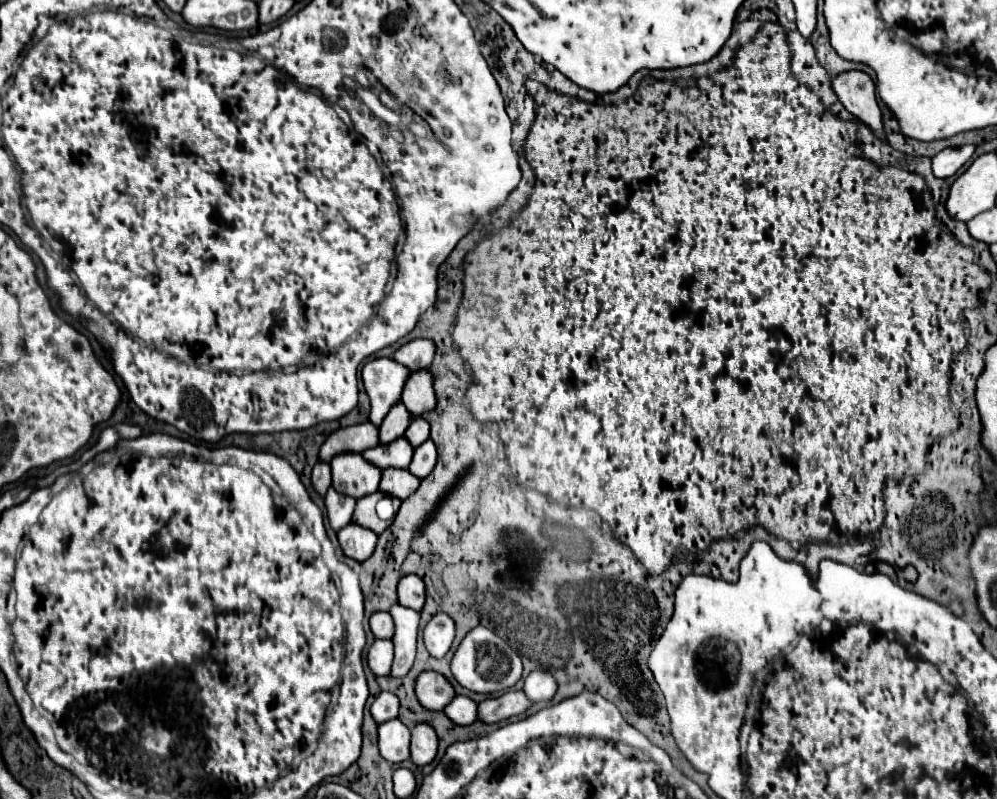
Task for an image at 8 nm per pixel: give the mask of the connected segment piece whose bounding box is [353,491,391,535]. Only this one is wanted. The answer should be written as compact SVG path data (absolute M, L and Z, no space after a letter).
M373 493L373 495L369 495L369 497L361 497L359 501L357 501L357 507L355 507L355 513L353 513L353 523L357 523L357 525L361 525L361 527L365 527L365 529L371 529L373 533L383 533L389 525L391 525L391 521L381 521L379 517L377 517L377 513L375 513L375 505L377 505L377 501L379 499L383 499L385 495L383 493Z

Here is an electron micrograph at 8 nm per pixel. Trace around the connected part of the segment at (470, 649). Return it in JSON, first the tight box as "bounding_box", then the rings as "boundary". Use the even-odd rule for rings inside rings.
{"bounding_box":[451,625,523,695],"boundary":[[[479,625],[465,635],[457,651],[453,653],[451,673],[461,687],[475,691],[475,693],[489,695],[501,689],[511,689],[521,679],[523,663],[521,663],[521,655],[513,647],[509,647],[507,641],[497,637],[491,629]]]}

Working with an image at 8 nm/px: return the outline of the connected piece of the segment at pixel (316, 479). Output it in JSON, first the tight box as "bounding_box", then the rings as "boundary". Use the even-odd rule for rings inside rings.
{"bounding_box":[311,463,331,497],"boundary":[[[317,463],[313,467],[311,485],[313,485],[315,493],[319,493],[321,497],[325,497],[327,489],[331,487],[331,467],[329,467],[329,463]]]}

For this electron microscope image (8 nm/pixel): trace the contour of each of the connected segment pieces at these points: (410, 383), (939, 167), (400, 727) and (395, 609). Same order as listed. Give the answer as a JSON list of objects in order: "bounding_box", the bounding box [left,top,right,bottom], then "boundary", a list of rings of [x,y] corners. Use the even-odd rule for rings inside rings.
[{"bounding_box":[401,369,437,415],"boundary":[[[425,369],[409,375],[401,393],[401,403],[409,409],[411,415],[423,415],[435,407],[437,399],[433,391],[433,377]]]},{"bounding_box":[933,145,975,179],"boundary":[[[963,145],[963,147],[949,147],[943,149],[933,157],[933,175],[947,179],[953,177],[973,155],[975,145]]]},{"bounding_box":[379,719,409,763],"boundary":[[[391,719],[379,725],[379,753],[389,763],[401,763],[409,759],[409,729],[399,721]]]},{"bounding_box":[389,605,419,677],"boundary":[[[393,605],[389,615],[395,623],[395,633],[391,637],[395,645],[395,659],[391,665],[391,677],[405,677],[411,669],[417,653],[417,627],[419,627],[419,613],[401,605]]]}]

